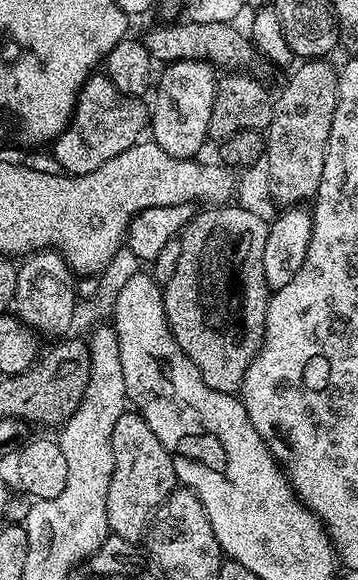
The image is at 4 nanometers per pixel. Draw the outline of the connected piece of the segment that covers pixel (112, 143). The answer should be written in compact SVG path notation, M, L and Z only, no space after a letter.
M91 74L83 83L75 109L66 130L55 137L55 160L64 173L80 176L97 170L109 158L117 158L134 144L140 143L142 134L149 124L149 108L140 97L126 96L113 86L106 74Z

